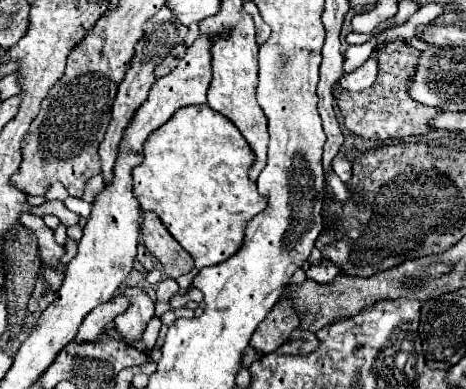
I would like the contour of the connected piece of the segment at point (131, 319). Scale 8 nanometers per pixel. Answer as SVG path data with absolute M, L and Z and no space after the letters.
M125 286L121 294L129 300L129 308L115 318L115 328L127 344L133 344L143 334L147 322L153 318L155 308L149 294L139 286Z

